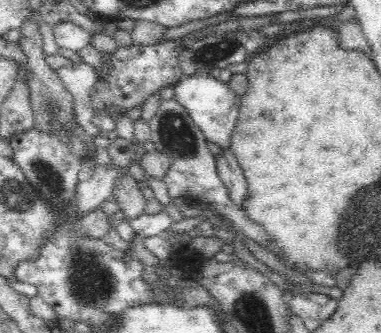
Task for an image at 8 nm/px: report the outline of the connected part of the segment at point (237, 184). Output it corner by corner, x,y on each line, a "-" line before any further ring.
223,149
222,153
214,156
220,180
227,187
229,198
237,205
247,196
247,182
242,169
231,150

